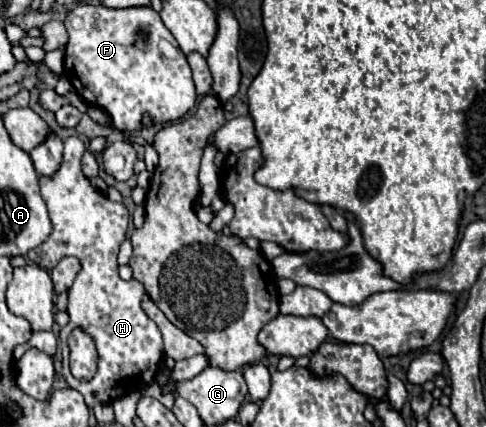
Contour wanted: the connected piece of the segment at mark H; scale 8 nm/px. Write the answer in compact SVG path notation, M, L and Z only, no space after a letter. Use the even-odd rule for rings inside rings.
M43 62L39 63L38 79L41 85L30 90L29 107L59 135L62 141L68 137L69 139L65 141L63 163L61 163L59 171L51 179L41 177L41 195L43 195L43 201L49 209L49 219L53 223L53 231L43 245L29 251L29 259L46 270L52 269L67 255L73 255L81 261L79 277L75 279L73 287L69 289L69 303L67 303L69 323L59 333L59 337L63 341L63 371L61 371L61 375L65 377L65 381L69 383L71 389L79 391L85 397L87 407L93 409L99 403L111 403L117 397L123 397L131 391L141 391L145 385L149 385L155 379L155 375L161 371L163 355L165 355L163 335L157 329L155 321L151 321L141 307L145 287L135 279L123 281L119 277L119 269L117 269L119 245L125 239L125 235L130 237L135 231L132 218L130 218L127 230L129 213L132 217L136 207L131 198L130 186L126 182L119 182L107 175L103 164L100 164L98 175L109 187L115 187L122 194L124 205L109 201L105 195L101 195L99 191L95 191L89 185L87 177L81 171L81 157L85 153L85 146L88 147L89 140L79 135L75 128L59 127L55 113L41 108L38 102L40 91L53 89L58 83L58 77ZM73 327L83 327L87 333L91 333L91 337L97 343L97 351L99 351L97 377L93 377L93 381L87 381L87 383L71 377L67 337Z

